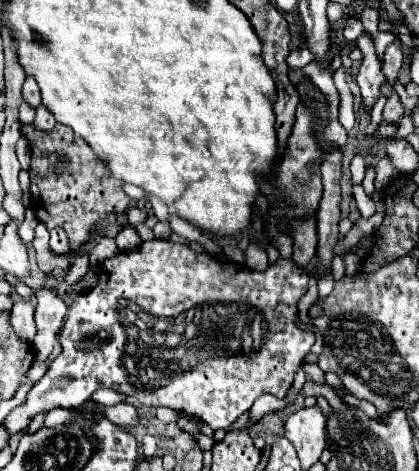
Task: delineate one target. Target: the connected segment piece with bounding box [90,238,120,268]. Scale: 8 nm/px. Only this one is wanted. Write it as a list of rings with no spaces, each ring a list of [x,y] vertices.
[[[102,238],[102,240],[94,246],[94,250],[90,252],[90,266],[92,266],[92,268],[100,266],[108,256],[114,256],[116,252],[120,252],[120,250],[118,250],[114,238]]]

